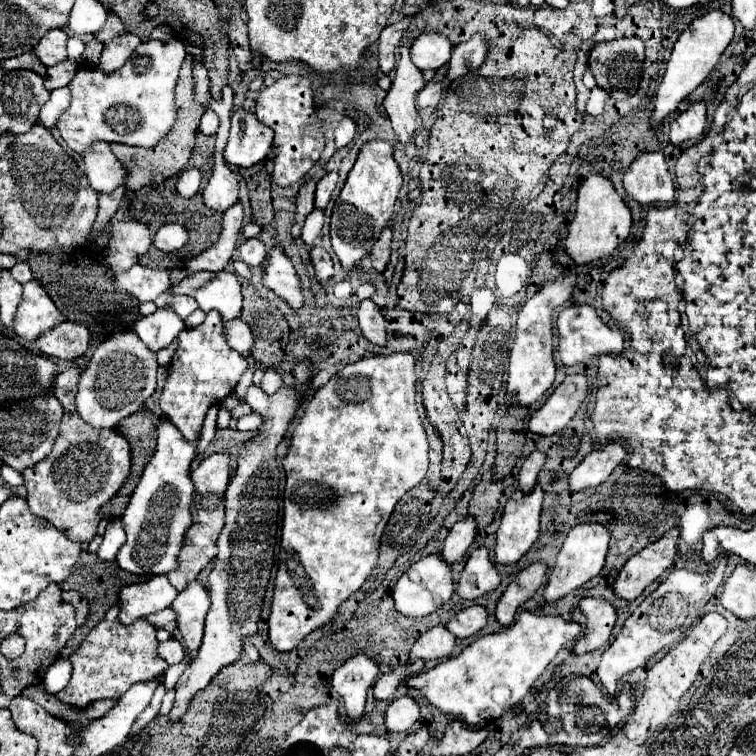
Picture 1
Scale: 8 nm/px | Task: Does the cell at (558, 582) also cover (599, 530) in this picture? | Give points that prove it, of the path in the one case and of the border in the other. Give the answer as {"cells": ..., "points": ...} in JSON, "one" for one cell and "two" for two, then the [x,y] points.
{"cells":"one","points":[[565,583],[595,542]]}

